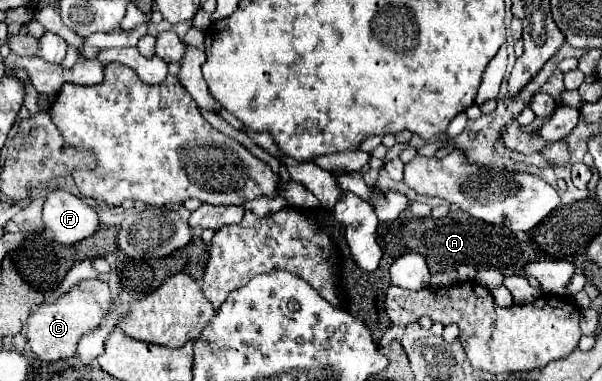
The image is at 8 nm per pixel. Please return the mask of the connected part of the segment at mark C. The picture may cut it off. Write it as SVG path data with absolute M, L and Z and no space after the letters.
M92 278L82 280L80 284L70 288L66 294L62 294L52 304L38 306L26 322L26 338L28 338L32 352L40 360L46 360L46 362L72 358L76 354L80 336L88 330L94 330L100 324L100 320L108 312L111 302L112 296L108 284L98 278Z

